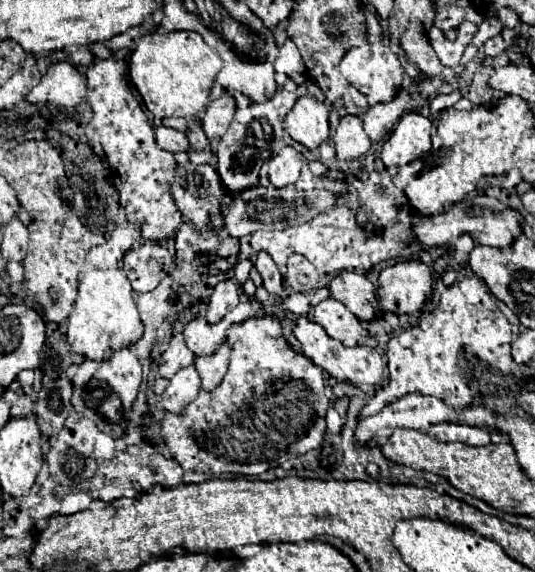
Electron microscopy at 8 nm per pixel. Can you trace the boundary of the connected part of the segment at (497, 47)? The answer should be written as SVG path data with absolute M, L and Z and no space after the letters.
M501 34L487 39L483 45L483 53L485 53L487 57L496 57L503 51L505 51L505 41L503 41Z

